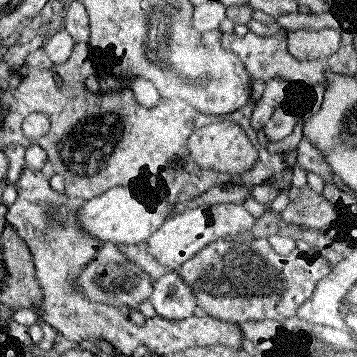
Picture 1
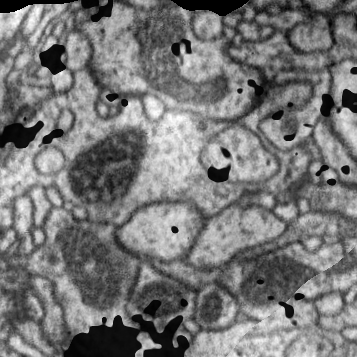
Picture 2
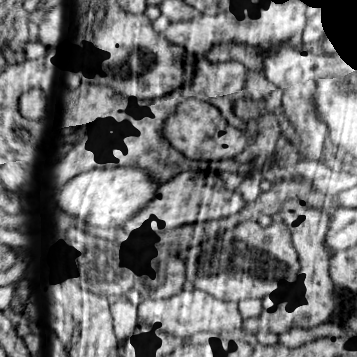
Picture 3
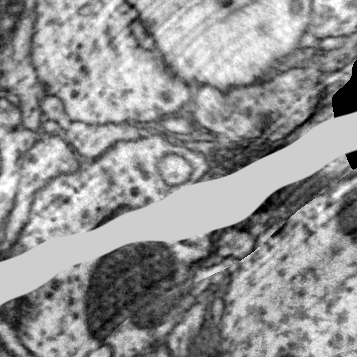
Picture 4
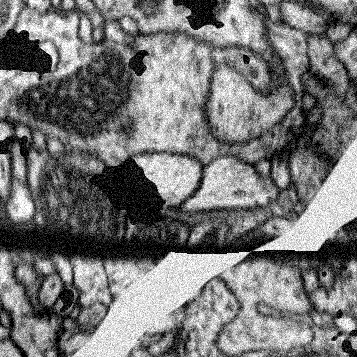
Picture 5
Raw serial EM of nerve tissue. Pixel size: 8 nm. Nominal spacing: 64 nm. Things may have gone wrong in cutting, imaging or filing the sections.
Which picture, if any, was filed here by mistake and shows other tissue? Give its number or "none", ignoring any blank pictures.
4

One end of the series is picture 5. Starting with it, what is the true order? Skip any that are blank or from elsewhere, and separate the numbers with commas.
5, 3, 2, 1

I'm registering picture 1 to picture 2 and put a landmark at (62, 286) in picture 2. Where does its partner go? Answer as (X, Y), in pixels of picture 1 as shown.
(32, 251)

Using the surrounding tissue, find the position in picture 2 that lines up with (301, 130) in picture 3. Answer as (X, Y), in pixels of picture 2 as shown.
(336, 149)

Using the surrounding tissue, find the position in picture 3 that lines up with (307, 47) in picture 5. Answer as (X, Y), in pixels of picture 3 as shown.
(243, 70)

